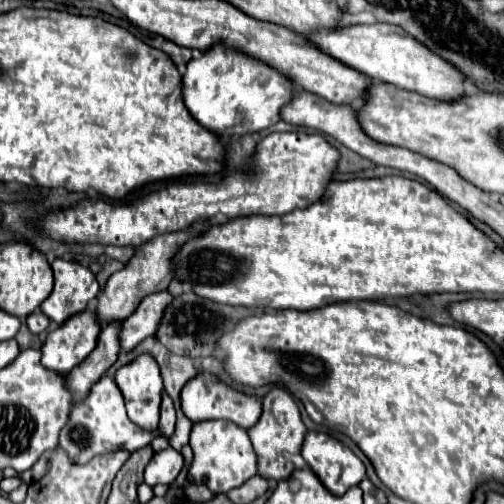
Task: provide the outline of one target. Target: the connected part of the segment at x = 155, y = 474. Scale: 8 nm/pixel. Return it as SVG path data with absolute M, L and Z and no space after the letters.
M167 447L167 449L155 453L153 459L147 463L145 483L151 487L157 483L171 485L175 481L175 477L179 475L181 467L183 467L183 455L179 451L175 451L173 447Z

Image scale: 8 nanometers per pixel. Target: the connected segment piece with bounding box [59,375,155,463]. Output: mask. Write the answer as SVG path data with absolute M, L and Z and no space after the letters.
M105 375L103 379L99 379L93 385L91 393L87 395L87 399L83 403L73 405L69 421L61 429L59 445L71 455L71 459L75 459L75 463L87 463L95 455L111 453L111 451L119 451L119 449L127 449L129 453L133 453L141 447L147 447L153 441L153 437L155 435L147 435L147 431L139 431L127 419L123 395L117 387L117 383Z

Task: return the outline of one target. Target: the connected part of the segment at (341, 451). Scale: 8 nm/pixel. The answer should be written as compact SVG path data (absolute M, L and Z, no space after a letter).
M309 431L301 455L333 495L343 495L365 479L363 461L347 445L327 433Z

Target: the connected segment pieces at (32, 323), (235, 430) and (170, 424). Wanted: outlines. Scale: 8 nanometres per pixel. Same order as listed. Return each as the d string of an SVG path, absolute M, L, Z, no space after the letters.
M35 311L33 315L27 317L27 325L35 335L39 335L49 327L49 319L43 315L43 311Z
M203 421L195 423L189 441L195 459L189 469L189 481L207 485L215 495L241 487L257 473L257 455L249 441L247 431L231 425L229 421Z
M163 393L163 403L161 403L161 421L159 421L159 433L167 439L175 433L175 409L167 393Z

